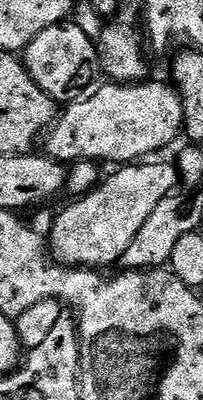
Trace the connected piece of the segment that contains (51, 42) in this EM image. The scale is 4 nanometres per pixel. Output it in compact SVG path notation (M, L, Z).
M74 22L55 24L42 30L29 41L22 53L22 60L37 86L56 98L70 91L75 84L95 85L95 80L102 76L97 41L91 40L86 30Z

